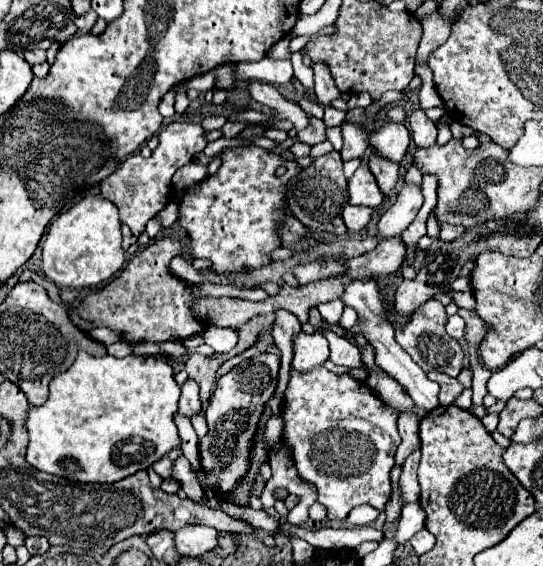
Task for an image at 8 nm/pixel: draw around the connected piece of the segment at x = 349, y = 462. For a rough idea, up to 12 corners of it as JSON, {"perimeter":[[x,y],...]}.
{"perimeter":[[290,369],[284,443],[328,519],[382,511],[400,411]]}

